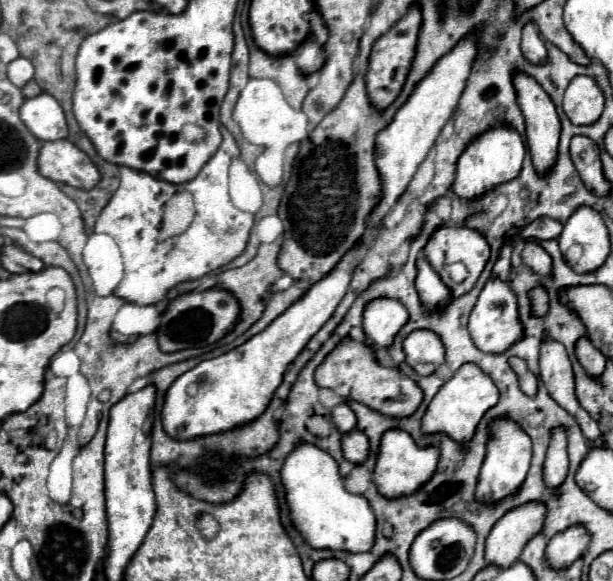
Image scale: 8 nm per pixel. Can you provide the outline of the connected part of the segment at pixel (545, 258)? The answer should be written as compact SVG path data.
M528 242L522 250L522 260L538 274L550 274L552 272L552 260L550 256L534 242Z

